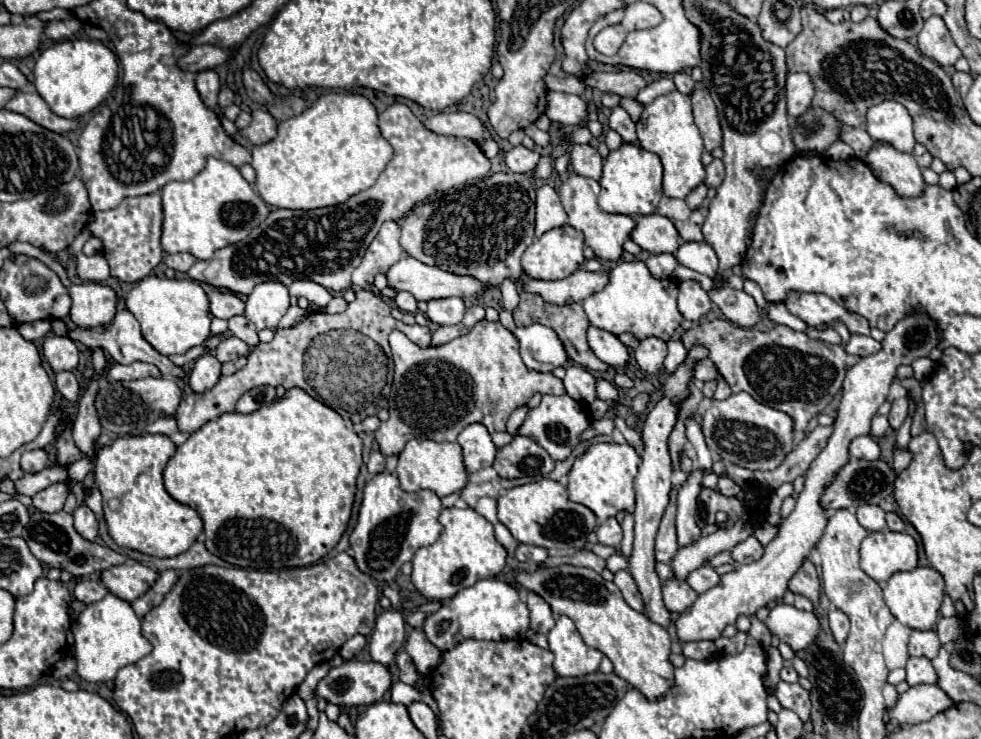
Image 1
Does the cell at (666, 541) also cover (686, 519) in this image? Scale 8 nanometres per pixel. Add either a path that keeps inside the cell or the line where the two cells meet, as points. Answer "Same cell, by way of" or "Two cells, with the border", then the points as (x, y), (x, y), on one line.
Two cells, with the border (679, 548), (675, 518), (677, 515), (677, 492), (679, 492), (680, 487)

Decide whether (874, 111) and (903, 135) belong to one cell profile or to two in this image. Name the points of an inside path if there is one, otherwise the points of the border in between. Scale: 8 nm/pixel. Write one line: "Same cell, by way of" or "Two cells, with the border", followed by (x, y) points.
Same cell, by way of (886, 115)

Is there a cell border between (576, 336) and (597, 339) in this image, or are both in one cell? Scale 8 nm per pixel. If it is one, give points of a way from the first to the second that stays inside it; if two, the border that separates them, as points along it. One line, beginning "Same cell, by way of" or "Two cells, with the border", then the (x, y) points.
Two cells, with the border (591, 326), (588, 327), (587, 330), (588, 345), (590, 345), (590, 349), (592, 349), (592, 351), (604, 363), (607, 363), (609, 365), (609, 368)

